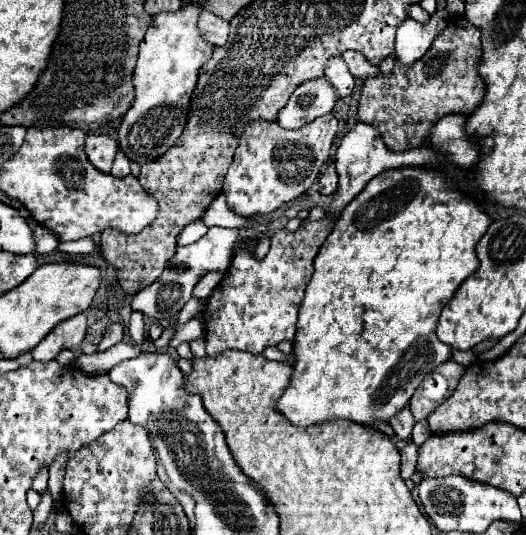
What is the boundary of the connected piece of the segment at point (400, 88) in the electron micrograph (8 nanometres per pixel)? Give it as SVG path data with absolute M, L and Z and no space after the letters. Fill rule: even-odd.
M450 16L446 28L434 38L432 48L412 68L396 66L390 74L368 78L358 102L358 118L375 127L388 150L406 152L420 148L430 138L432 126L444 114L472 114L480 106L486 86L478 74L482 58L480 28L470 26L464 16Z

